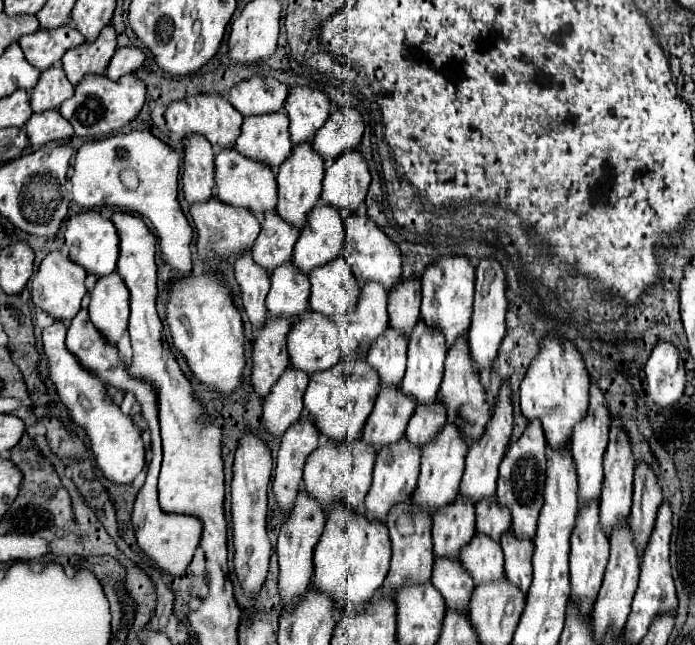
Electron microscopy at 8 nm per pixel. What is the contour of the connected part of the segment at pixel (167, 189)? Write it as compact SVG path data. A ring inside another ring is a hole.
M130 131L82 145L76 155L72 177L72 195L76 205L88 209L122 209L152 221L160 239L162 259L168 265L168 287L172 281L190 277L192 273L190 243L194 229L178 205L178 171L180 155L176 151L148 131Z

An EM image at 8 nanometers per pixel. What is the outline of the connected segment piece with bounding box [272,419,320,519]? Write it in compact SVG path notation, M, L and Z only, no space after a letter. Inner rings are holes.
M300 419L300 423L294 423L282 437L276 457L272 491L276 495L284 519L288 519L290 511L294 509L294 499L298 497L306 459L312 451L316 451L318 445L320 435L310 423L310 419Z

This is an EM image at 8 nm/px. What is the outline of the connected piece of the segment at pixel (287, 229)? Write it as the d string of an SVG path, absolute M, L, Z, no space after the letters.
M266 213L262 231L252 247L252 257L254 261L266 269L268 275L280 265L286 265L286 261L292 261L292 251L294 243L298 241L300 231L278 219L278 213Z

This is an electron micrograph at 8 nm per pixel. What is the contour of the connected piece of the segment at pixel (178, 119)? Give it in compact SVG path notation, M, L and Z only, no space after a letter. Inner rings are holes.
M198 95L198 97L188 97L186 101L172 103L166 109L166 123L172 133L176 133L182 141L188 139L190 135L204 135L210 145L216 151L222 149L232 149L238 135L242 133L242 115L220 95Z

